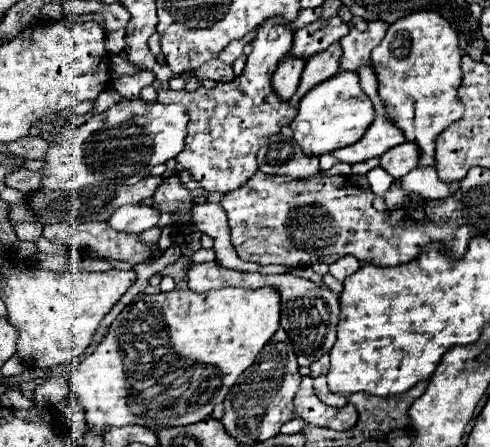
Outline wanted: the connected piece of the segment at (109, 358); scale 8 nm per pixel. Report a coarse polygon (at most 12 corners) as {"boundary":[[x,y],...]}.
{"boundary":[[272,288],[138,294],[72,378],[92,426],[208,418]]}

